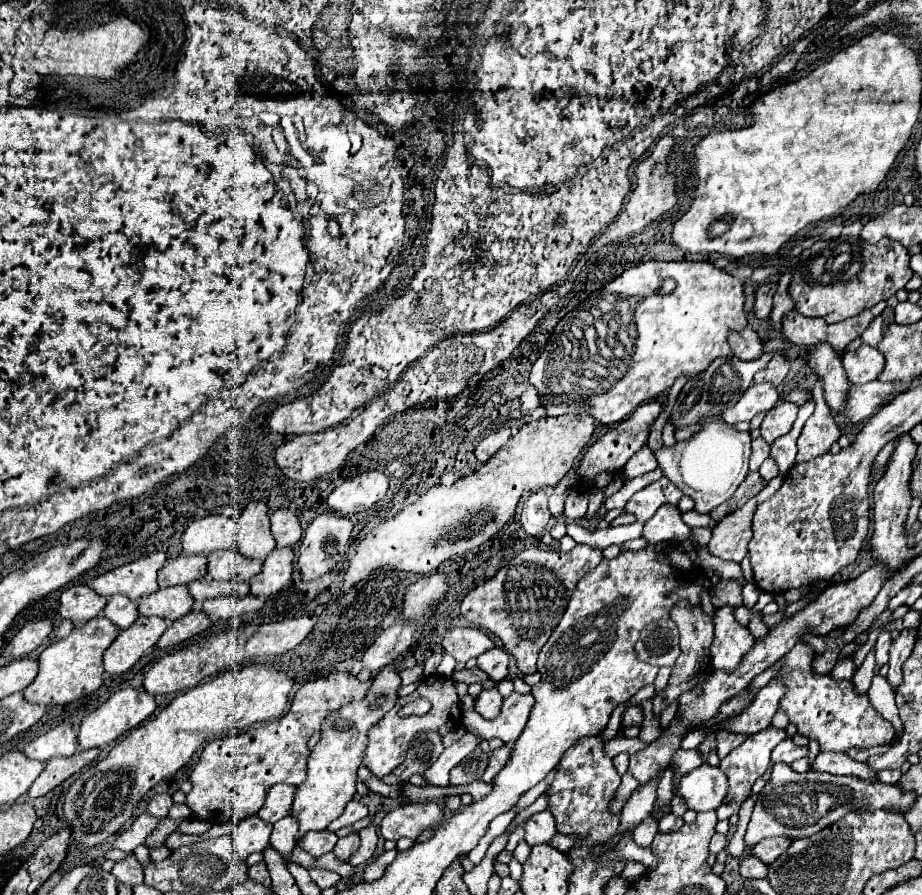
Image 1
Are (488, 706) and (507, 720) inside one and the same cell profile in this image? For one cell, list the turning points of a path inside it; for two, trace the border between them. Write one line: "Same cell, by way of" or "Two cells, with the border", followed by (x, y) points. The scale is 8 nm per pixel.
Two cells, with the border (473, 708), (484, 719), (496, 719), (502, 712), (505, 698)

